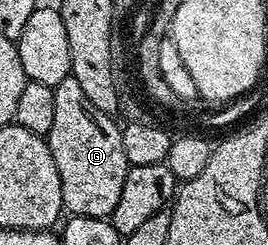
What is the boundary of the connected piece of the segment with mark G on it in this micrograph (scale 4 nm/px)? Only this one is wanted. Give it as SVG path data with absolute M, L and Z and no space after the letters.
M74 76L64 78L54 89L56 118L48 137L50 153L60 170L62 206L70 216L109 218L120 202L124 178L132 167L124 158L122 128L114 116L104 114L84 95Z

